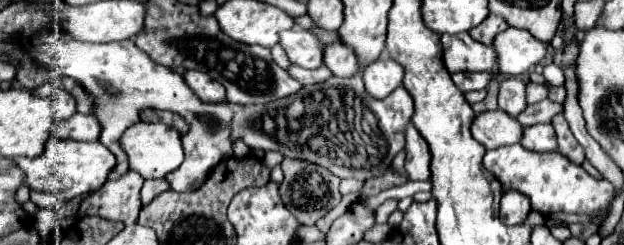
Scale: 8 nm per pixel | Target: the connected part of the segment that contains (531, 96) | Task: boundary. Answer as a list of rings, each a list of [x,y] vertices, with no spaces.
[[[528,83],[528,87],[526,87],[526,101],[528,103],[538,103],[542,99],[548,99],[548,89],[544,85]]]

